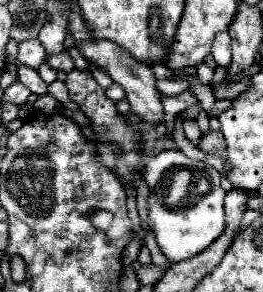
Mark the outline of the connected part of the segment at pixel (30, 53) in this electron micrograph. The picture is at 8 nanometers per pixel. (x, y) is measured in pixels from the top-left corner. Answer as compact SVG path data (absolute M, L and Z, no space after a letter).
M38 40L18 44L18 64L28 68L38 68L46 60L46 52Z

